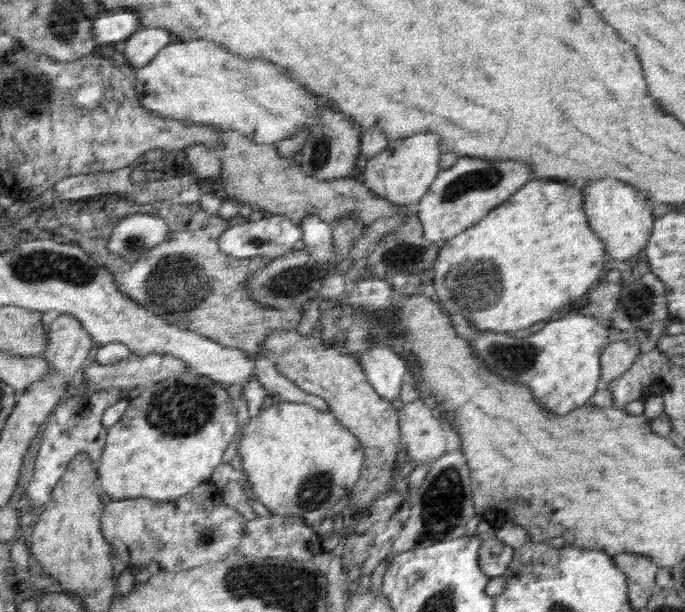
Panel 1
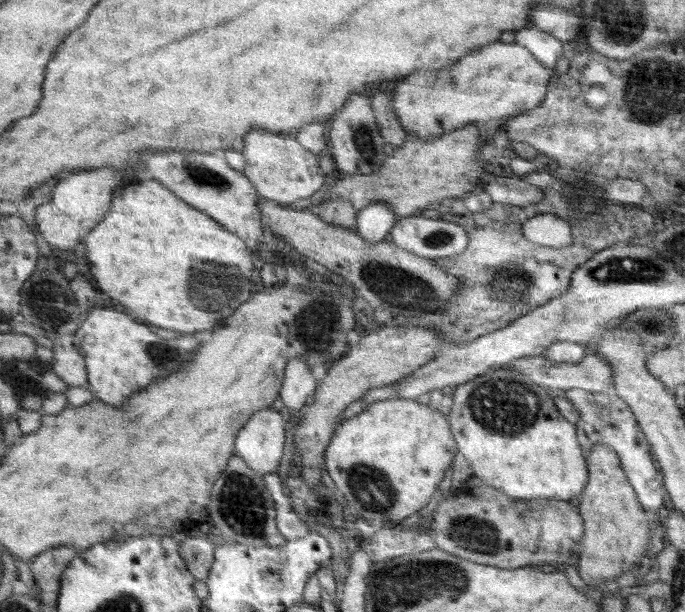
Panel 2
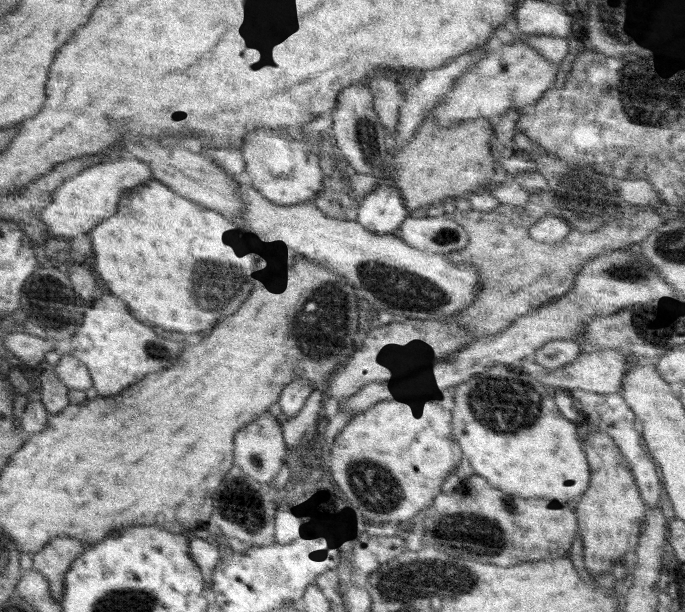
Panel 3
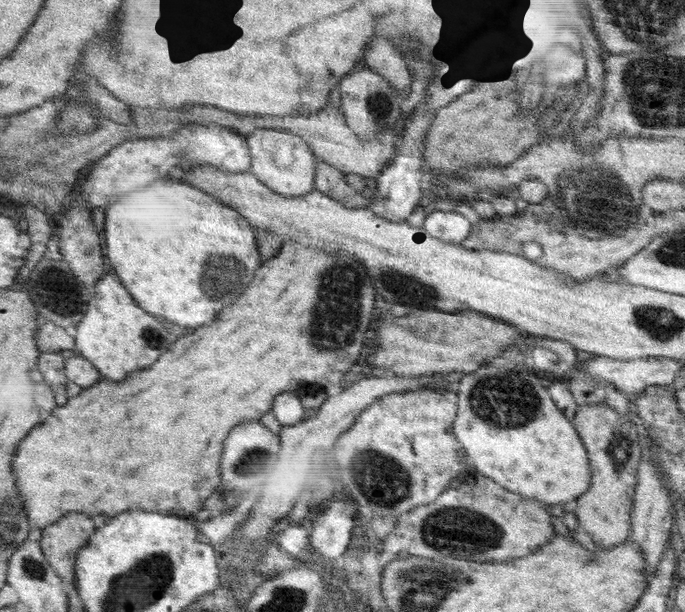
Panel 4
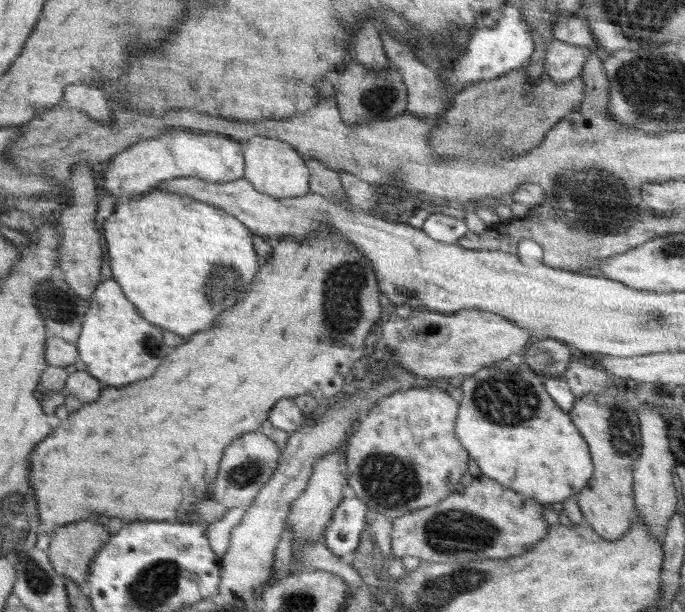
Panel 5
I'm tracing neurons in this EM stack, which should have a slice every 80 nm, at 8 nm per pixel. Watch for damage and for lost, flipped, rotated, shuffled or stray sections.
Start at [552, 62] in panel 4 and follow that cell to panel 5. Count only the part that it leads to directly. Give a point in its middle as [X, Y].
[565, 62]

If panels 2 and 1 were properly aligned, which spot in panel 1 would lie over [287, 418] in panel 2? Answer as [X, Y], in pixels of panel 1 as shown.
[397, 418]

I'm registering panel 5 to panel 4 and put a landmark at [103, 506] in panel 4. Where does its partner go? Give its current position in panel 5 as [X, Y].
[106, 516]

